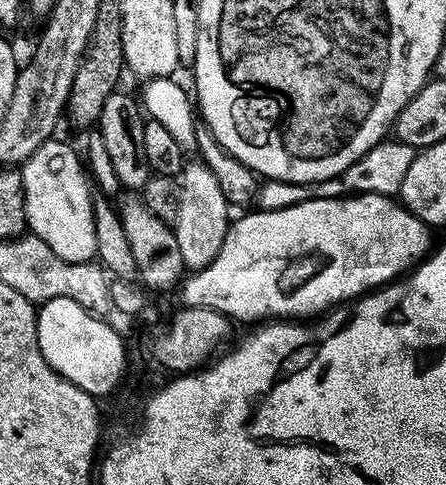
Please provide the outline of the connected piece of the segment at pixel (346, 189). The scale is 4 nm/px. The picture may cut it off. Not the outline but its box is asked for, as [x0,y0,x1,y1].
[256,139,414,211]

